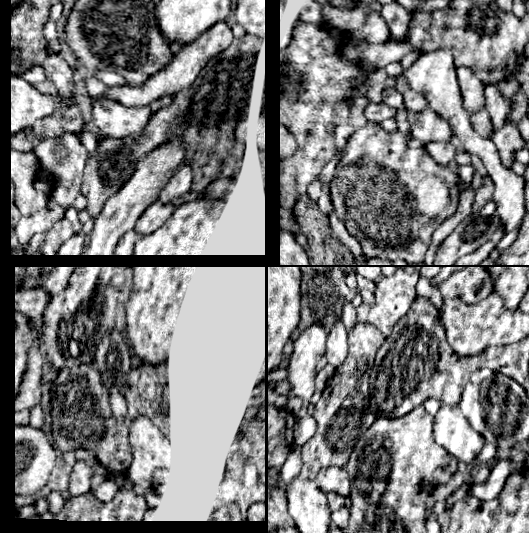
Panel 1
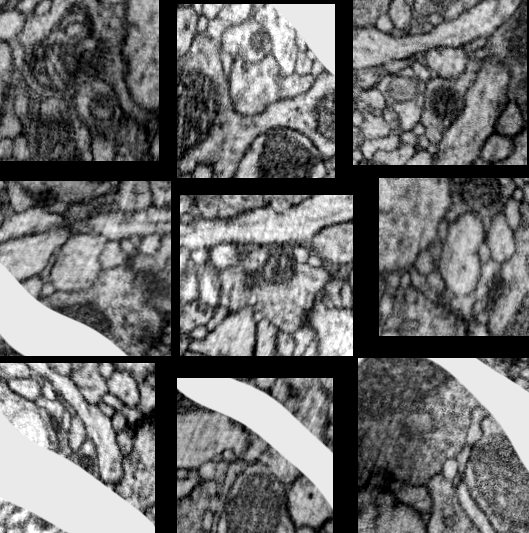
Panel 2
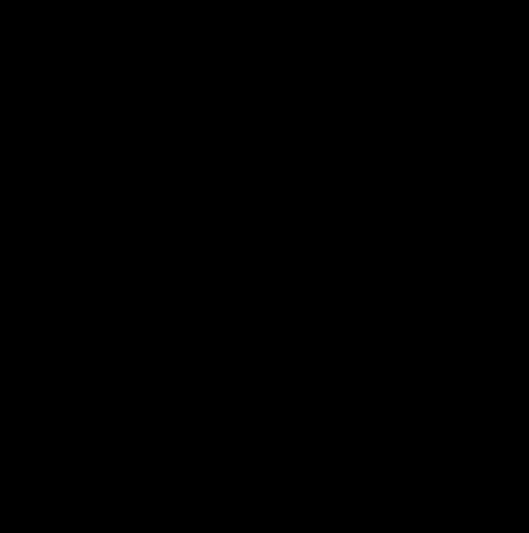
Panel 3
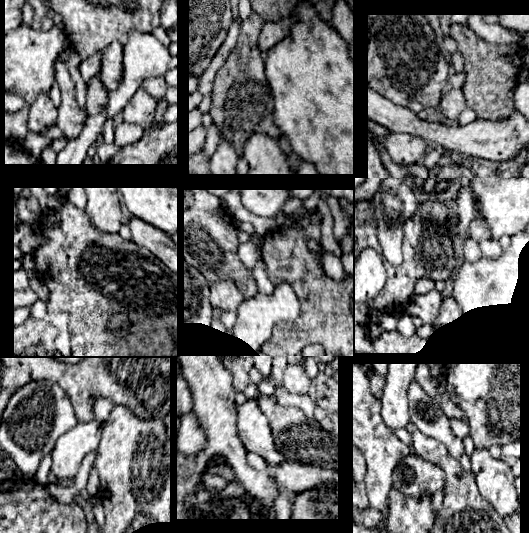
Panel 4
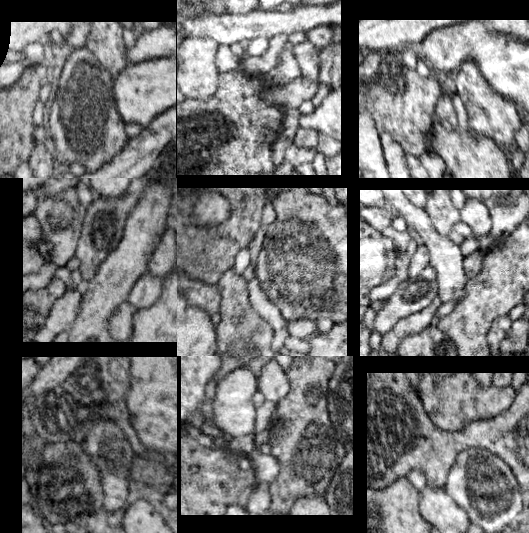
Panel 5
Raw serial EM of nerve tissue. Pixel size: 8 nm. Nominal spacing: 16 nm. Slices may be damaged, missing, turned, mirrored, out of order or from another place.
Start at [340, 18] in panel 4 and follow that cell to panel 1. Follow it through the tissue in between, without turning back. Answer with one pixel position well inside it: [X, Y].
[177, 186]

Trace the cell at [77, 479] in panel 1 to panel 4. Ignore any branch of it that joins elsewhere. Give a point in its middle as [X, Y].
[426, 306]

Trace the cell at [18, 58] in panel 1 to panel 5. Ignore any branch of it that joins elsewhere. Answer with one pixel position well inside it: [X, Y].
[9, 114]

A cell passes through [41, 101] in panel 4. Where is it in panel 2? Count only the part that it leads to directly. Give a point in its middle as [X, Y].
[123, 387]

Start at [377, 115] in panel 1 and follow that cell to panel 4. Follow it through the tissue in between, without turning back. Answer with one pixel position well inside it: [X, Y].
[18, 298]

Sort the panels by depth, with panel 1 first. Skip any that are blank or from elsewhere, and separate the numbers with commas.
1, 5, 2, 4

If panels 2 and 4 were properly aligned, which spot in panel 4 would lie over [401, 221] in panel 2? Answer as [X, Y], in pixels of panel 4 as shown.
[329, 139]

